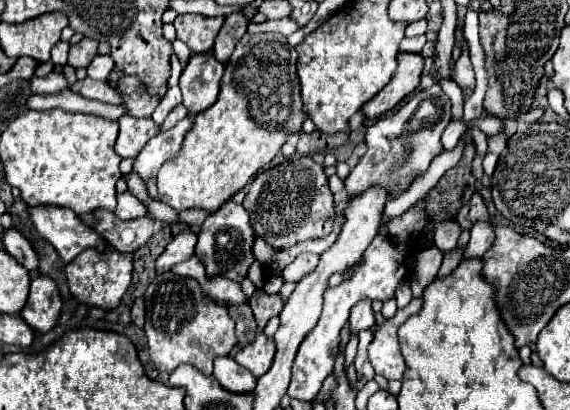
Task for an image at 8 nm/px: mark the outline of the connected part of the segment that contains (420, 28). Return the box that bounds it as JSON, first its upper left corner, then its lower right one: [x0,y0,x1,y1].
[405,19,428,38]

